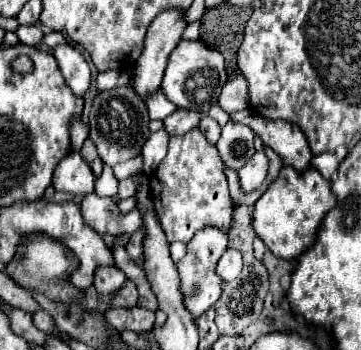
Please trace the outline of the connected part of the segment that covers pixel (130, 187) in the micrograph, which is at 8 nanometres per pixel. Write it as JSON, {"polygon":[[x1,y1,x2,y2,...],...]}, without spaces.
{"polygon":[[127,178,119,182,119,198,129,198,133,196,137,190,137,180,135,178]]}

